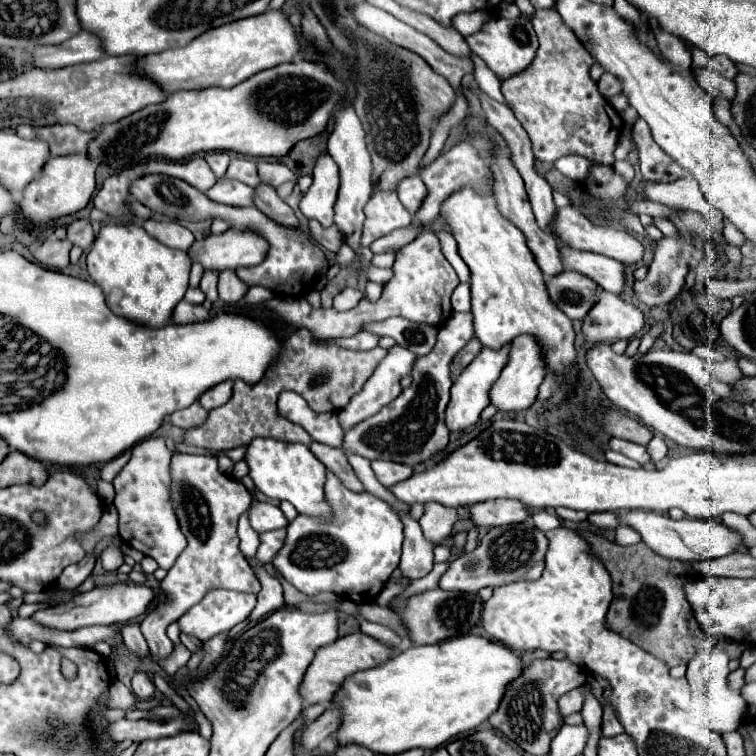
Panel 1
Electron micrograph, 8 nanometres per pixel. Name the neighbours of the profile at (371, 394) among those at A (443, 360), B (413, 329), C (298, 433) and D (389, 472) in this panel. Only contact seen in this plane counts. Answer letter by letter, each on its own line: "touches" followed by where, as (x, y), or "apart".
A: touches (377, 412)
B: touches (407, 349)
C: touches (365, 382)
D: apart

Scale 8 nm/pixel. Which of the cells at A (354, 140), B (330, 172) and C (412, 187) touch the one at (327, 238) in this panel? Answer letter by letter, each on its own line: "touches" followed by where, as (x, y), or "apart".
A: touches (341, 232)
B: touches (321, 223)
C: apart

